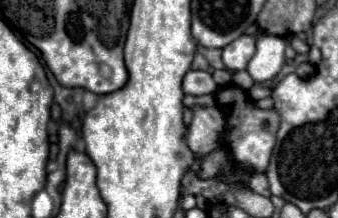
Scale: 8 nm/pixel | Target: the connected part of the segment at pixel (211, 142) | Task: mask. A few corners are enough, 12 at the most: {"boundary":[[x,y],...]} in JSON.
{"boundary":[[193,106],[185,142],[197,156],[221,146],[217,106]]}

